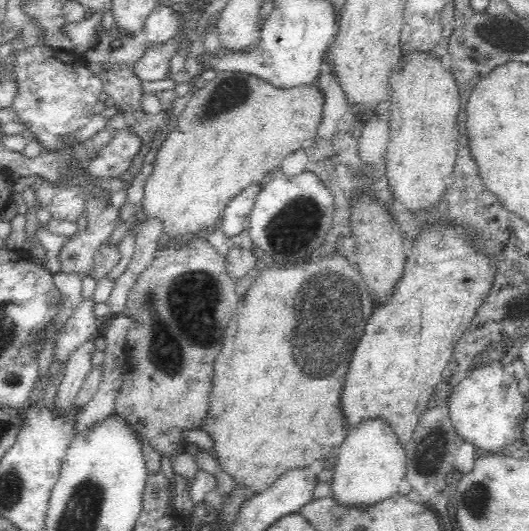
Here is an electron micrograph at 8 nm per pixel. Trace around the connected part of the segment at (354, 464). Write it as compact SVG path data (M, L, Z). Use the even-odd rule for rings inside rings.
M368 417L349 428L335 463L332 478L333 496L342 505L374 504L398 492L407 471L406 449L396 429L384 417Z

